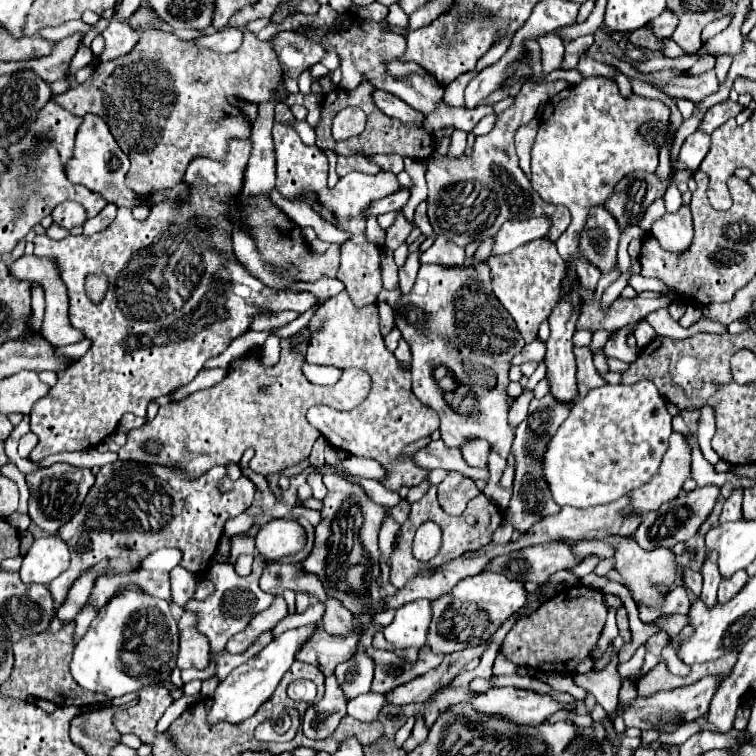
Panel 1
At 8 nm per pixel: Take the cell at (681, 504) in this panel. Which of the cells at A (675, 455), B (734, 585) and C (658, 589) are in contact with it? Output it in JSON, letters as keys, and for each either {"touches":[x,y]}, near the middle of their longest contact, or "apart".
{"A":{"touches":[664,503]},"B":"apart","C":{"touches":[648,549]}}

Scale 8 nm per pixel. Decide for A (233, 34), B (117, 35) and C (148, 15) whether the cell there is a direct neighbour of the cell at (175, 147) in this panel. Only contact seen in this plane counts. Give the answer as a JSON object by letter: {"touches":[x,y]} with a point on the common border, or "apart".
{"A":{"touches":[220,51]},"B":{"touches":[125,54]},"C":{"touches":[148,29]}}

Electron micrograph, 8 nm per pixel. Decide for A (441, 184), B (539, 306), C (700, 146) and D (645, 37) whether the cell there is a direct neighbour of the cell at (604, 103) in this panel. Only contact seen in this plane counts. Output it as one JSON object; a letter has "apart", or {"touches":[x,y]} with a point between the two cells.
{"A":{"touches":[553,203]},"B":{"touches":[559,253]},"C":"apart","D":"apart"}

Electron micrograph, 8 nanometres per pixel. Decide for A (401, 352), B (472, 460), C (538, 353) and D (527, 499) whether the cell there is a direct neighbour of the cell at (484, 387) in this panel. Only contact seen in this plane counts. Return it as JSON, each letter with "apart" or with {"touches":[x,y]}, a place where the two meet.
{"A":{"touches":[410,349]},"B":{"touches":[484,440]},"C":{"touches":[516,353]},"D":{"touches":[519,424]}}

